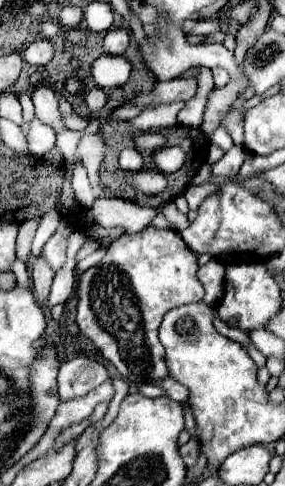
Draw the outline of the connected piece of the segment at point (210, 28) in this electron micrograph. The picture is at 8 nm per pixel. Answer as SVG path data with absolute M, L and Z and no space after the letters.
M205 19L205 21L185 21L181 29L185 35L215 35L217 31L223 31L223 25L217 19Z

